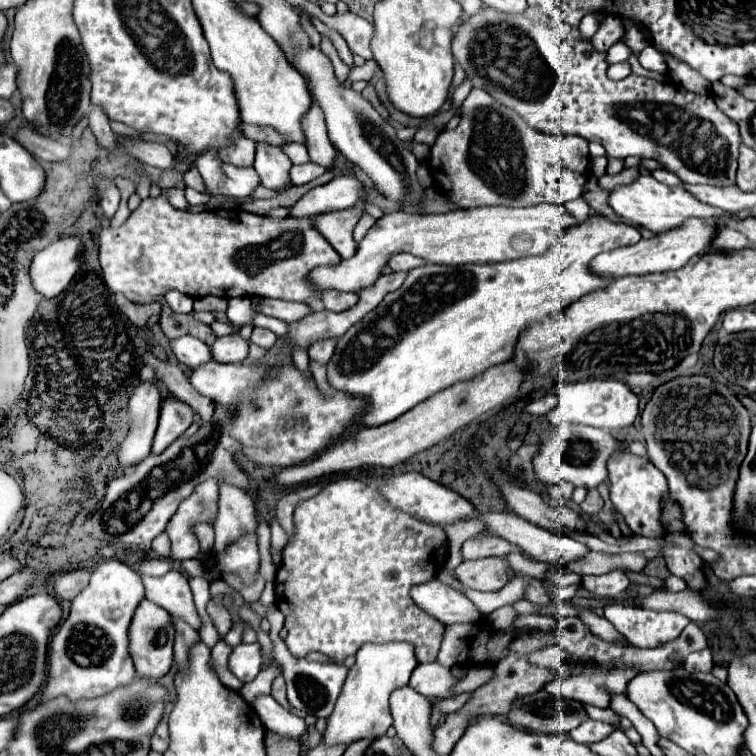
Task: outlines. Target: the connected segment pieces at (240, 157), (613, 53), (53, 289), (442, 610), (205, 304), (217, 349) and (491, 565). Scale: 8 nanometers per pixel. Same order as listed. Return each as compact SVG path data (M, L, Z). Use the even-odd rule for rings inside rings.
M236 138L234 144L226 150L220 150L218 156L228 162L228 164L234 164L234 166L240 166L240 168L248 168L254 164L254 154L256 154L256 144L248 138Z
M618 41L608 50L606 60L609 65L612 65L615 63L627 61L631 54L632 51L630 48L628 48L621 41Z
M62 236L40 250L30 268L34 288L46 298L58 296L80 272L80 250L78 236Z
M432 578L424 584L416 584L410 590L412 600L416 606L426 610L432 618L436 618L442 624L454 624L454 622L470 622L480 620L482 614L478 614L476 606L452 586L446 586L438 578Z
M198 298L194 300L194 310L210 310L210 312L224 312L226 310L226 298Z
M238 332L232 336L216 338L212 346L212 356L216 362L224 362L224 364L242 362L248 356L248 340L244 340Z
M482 558L482 560L464 560L454 572L462 586L480 592L496 592L506 586L508 562L502 558Z

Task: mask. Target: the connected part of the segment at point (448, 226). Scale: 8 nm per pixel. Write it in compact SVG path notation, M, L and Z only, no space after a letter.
M538 204L530 208L506 208L506 206L480 206L470 210L452 210L444 214L384 214L358 244L358 252L350 260L342 260L338 266L320 266L310 274L318 292L328 288L358 292L370 286L386 266L390 254L410 252L424 258L430 264L484 264L506 262L526 256L548 252L562 234L578 226L580 222L560 204Z

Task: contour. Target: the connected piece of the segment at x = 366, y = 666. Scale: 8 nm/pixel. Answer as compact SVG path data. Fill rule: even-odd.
M388 642L388 644L366 644L356 654L356 664L350 668L348 678L344 682L342 694L336 702L332 716L326 720L326 730L322 734L322 742L326 746L344 744L350 746L352 742L364 738L380 738L392 726L392 716L388 708L388 698L394 690L408 684L412 670L416 668L414 646L408 642Z

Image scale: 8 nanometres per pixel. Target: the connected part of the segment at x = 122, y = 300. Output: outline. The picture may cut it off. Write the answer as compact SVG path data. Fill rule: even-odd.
M116 294L116 306L120 308L120 312L138 328L146 326L150 318L156 318L160 314L160 304L158 302L148 302L148 304L136 304L130 302L126 296Z

